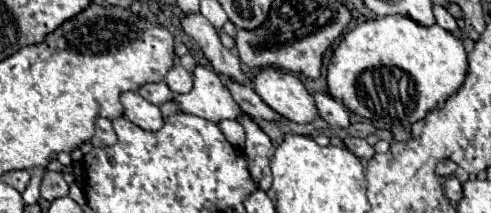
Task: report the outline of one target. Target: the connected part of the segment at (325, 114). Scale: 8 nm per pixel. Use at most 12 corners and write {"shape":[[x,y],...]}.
{"shape":[[314,92],[318,114],[336,128],[348,128],[350,116],[330,94]]}

